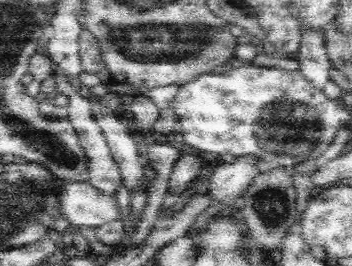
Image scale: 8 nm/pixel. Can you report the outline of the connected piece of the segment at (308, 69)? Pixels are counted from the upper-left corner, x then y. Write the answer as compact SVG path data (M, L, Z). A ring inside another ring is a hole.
M306 30L302 34L301 48L295 58L299 61L303 78L317 90L329 83L329 69L333 68L322 31Z

